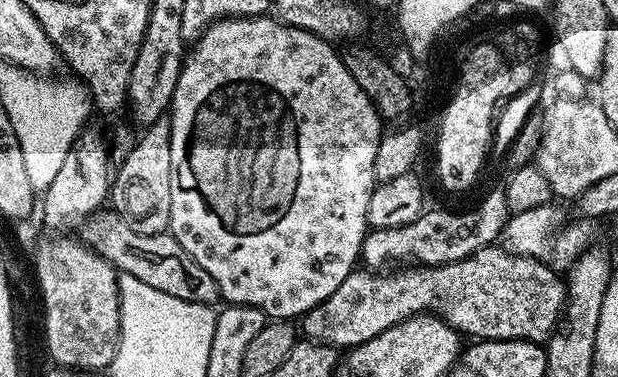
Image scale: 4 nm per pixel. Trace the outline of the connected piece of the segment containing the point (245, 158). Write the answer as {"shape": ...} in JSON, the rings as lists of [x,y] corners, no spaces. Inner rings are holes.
{"shape":[[[274,17],[220,19],[217,23],[213,23],[211,27],[207,27],[204,34],[198,36],[193,47],[194,52],[191,50],[185,56],[182,70],[179,73],[179,80],[176,81],[174,98],[168,110],[170,128],[172,129],[172,141],[170,142],[172,145],[172,217],[170,218],[169,234],[173,235],[176,242],[193,257],[196,265],[200,265],[200,269],[204,269],[204,273],[208,273],[208,277],[212,277],[212,281],[216,281],[219,296],[223,300],[226,299],[225,302],[227,304],[239,303],[240,305],[259,307],[267,317],[274,321],[297,320],[299,317],[305,315],[306,312],[311,311],[316,305],[320,305],[320,301],[332,297],[332,293],[336,293],[336,288],[340,286],[340,281],[344,281],[344,277],[348,277],[351,271],[355,270],[356,264],[359,262],[362,254],[362,242],[368,230],[368,224],[366,222],[366,218],[368,217],[368,201],[372,197],[376,186],[374,166],[376,165],[378,142],[381,141],[384,134],[384,120],[379,115],[378,110],[372,105],[368,93],[364,93],[364,89],[360,89],[356,77],[352,77],[352,73],[348,73],[341,54],[337,50],[334,52],[333,49],[335,48],[329,42],[320,36],[314,35],[310,31],[305,31],[303,27],[290,27],[288,24]]]}

